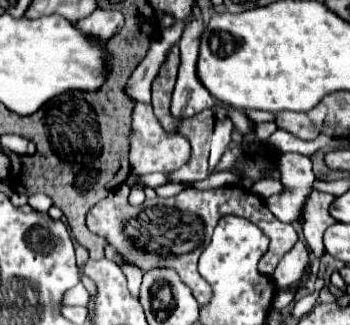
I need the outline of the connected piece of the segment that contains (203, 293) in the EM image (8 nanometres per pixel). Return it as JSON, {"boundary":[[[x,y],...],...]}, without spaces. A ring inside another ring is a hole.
{"boundary":[[[121,184],[121,186],[117,186],[117,190],[111,190],[107,198],[97,202],[97,206],[93,206],[93,210],[87,216],[87,228],[93,234],[105,238],[127,264],[137,264],[137,266],[145,264],[141,268],[175,270],[179,274],[181,282],[185,282],[185,286],[191,288],[195,300],[201,306],[205,302],[209,302],[211,290],[209,290],[209,284],[197,274],[197,260],[199,260],[201,252],[205,250],[205,246],[209,244],[213,228],[221,216],[225,216],[225,214],[243,216],[243,218],[251,220],[253,224],[257,224],[269,236],[269,240],[271,240],[269,250],[265,252],[265,258],[259,262],[259,270],[263,274],[273,274],[275,266],[295,246],[295,242],[299,238],[295,226],[277,222],[277,218],[273,218],[273,214],[269,214],[265,202],[259,196],[251,194],[249,190],[239,190],[235,186],[211,188],[211,190],[187,188],[173,198],[157,196],[153,200],[145,200],[137,208],[127,202],[127,192],[129,192],[127,186]]]}

